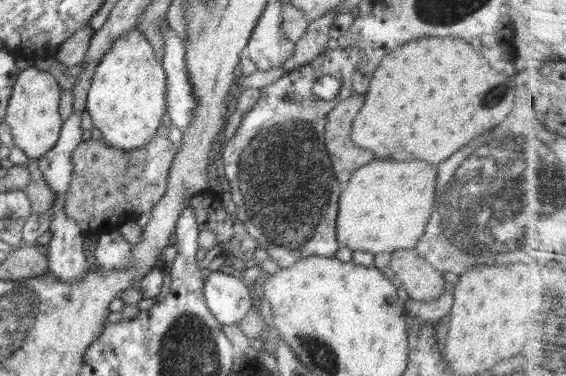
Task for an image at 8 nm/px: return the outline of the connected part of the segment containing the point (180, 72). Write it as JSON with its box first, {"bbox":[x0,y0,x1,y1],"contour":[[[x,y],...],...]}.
{"bbox":[161,25,197,132],"contour":[[[169,25],[161,33],[164,37],[164,56],[161,63],[166,71],[166,112],[172,124],[183,132],[191,123],[197,96],[193,93],[185,63],[184,42]]]}

